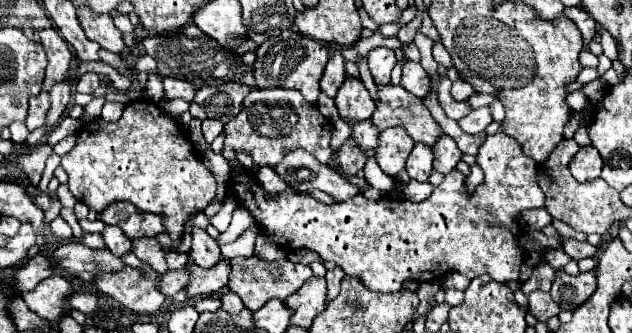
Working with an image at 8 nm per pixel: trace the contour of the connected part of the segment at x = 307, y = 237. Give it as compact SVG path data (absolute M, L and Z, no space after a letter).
M506 133L487 135L480 146L476 156L477 164L484 173L484 181L478 185L472 199L466 195L466 183L464 175L460 171L452 171L444 177L444 181L432 191L432 195L422 203L412 203L404 199L390 199L382 197L378 201L366 199L364 195L356 195L354 199L342 201L342 203L320 203L308 193L300 193L294 189L286 189L280 193L268 193L262 185L258 185L258 179L248 175L246 171L240 171L240 165L234 161L228 161L230 165L230 181L226 189L226 197L238 199L238 205L248 209L248 213L254 217L258 227L268 233L270 239L280 243L282 249L294 251L294 249L312 249L316 251L324 261L334 261L338 267L344 269L346 275L354 275L362 279L362 283L374 291L380 293L392 293L402 289L402 283L406 279L424 283L424 281L436 281L444 273L462 273L468 279L480 277L488 273L494 281L506 283L510 279L518 279L520 265L524 259L524 251L518 247L516 239L520 237L520 225L518 225L518 213L526 209L544 207L544 195L534 179L534 159L522 155L522 149L518 147L518 141L508 139Z

